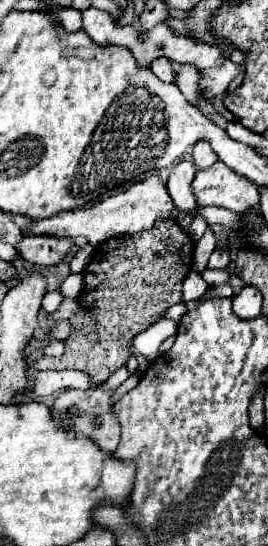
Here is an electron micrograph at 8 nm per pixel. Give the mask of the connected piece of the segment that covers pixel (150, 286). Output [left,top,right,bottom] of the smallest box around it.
[35,218,193,384]

